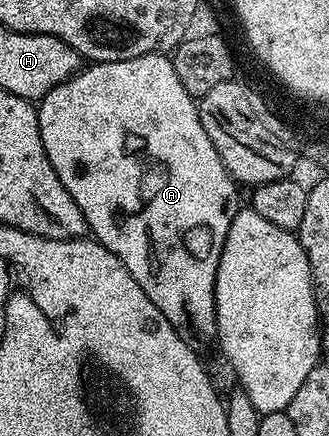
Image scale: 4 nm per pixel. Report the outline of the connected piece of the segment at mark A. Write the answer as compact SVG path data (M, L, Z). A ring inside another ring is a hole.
M165 54L141 55L132 57L128 61L112 61L111 63L95 63L83 66L78 74L56 85L37 104L38 124L40 125L40 141L44 141L44 153L48 153L48 161L52 161L52 169L56 169L56 177L64 181L64 189L72 193L72 201L80 205L80 213L84 213L89 234L108 253L112 253L128 269L132 281L148 293L148 301L168 317L168 325L176 329L176 333L189 347L203 349L215 342L218 338L216 329L216 301L214 300L214 290L216 289L216 269L220 265L222 250L228 237L228 229L240 209L238 203L239 184L228 173L224 161L220 161L220 153L216 153L216 145L204 133L204 125L198 116L198 104L195 96L180 85L180 77L176 77L173 58Z

